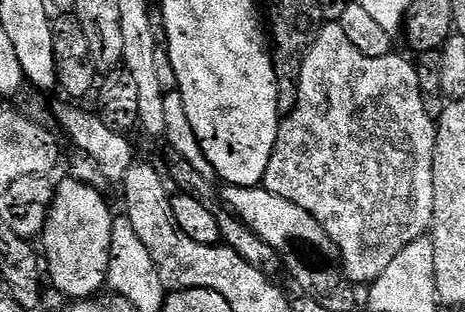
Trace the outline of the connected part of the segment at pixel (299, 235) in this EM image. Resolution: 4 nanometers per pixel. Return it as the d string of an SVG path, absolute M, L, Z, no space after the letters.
M262 184L259 186L229 186L225 185L222 190L224 202L232 209L241 220L258 236L258 240L266 240L270 248L277 252L288 252L293 249L295 242L301 242L304 246L313 246L320 254L336 254L336 245L326 236L326 228L306 212L306 208L298 208L298 204L286 200L286 196L274 196Z

